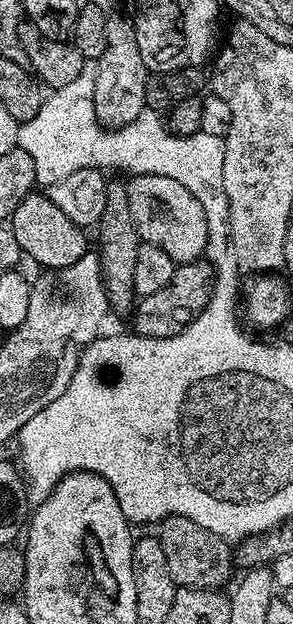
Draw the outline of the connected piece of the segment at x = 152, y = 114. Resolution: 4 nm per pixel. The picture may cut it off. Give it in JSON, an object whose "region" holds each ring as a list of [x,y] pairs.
{"region":[[[83,66],[80,77],[51,90],[40,105],[40,113],[18,128],[18,146],[36,165],[36,184],[49,185],[85,167],[119,167],[131,176],[159,175],[180,181],[204,209],[208,240],[229,244],[230,206],[224,193],[224,149],[220,137],[202,130],[194,135],[175,135],[159,112],[144,110],[134,123],[107,129],[99,123],[94,108],[94,67]]]}

